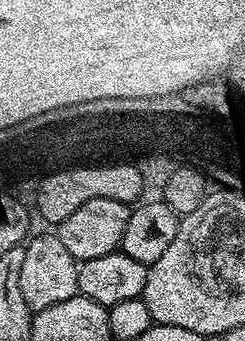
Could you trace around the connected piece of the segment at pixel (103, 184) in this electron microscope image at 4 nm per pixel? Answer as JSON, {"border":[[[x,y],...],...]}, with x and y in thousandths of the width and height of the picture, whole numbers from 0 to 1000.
{"border":[[[424,472],[404,481],[412,490],[294,484],[273,496],[184,510],[147,548],[147,607],[163,616],[167,636],[212,660],[237,660],[269,648],[269,636],[286,636],[286,625],[302,625],[318,601],[351,601],[351,589],[384,589],[384,578],[449,578],[449,589],[551,598],[588,560],[588,513],[531,475]]]}

